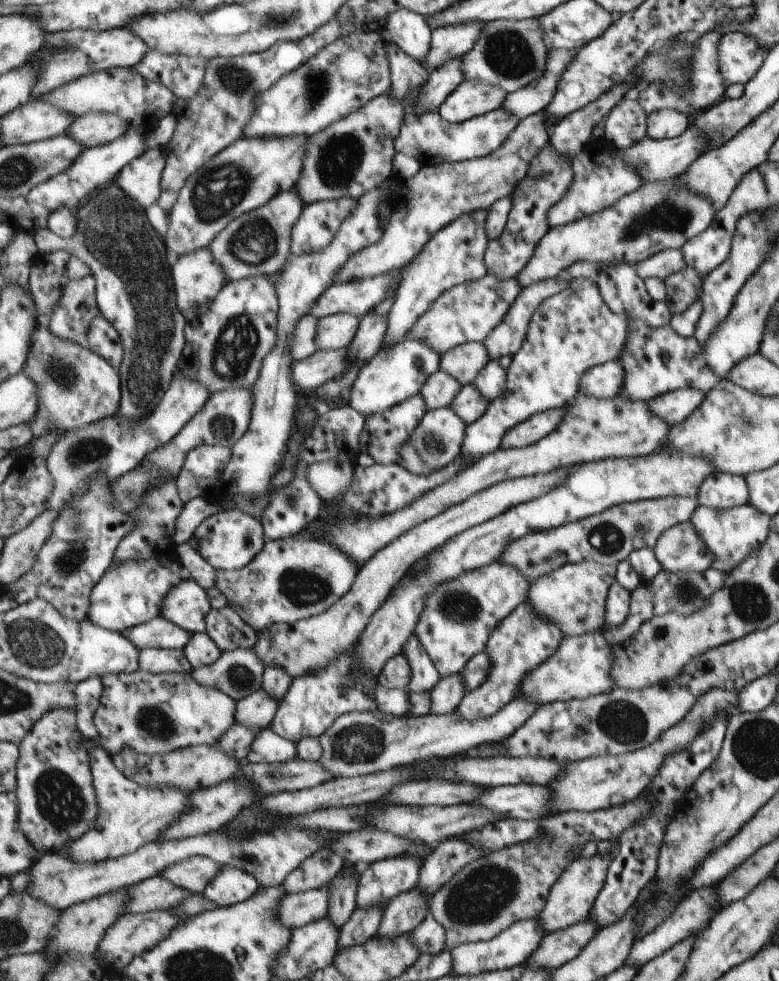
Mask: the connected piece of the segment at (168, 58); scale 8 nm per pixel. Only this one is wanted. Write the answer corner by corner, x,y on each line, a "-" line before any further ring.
152,50
133,66
133,70
145,80
167,86
179,99
193,100
204,83
209,61
207,58
167,55

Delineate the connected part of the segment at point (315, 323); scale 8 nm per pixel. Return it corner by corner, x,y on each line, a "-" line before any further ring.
307,314
299,323
298,330
293,332
293,340
289,342
289,352
295,356
295,361
305,360
319,351
317,332
321,319

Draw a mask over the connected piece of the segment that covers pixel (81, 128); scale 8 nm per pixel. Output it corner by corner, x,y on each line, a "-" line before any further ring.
93,112
77,117
66,134
85,148
101,147
124,136
130,127
129,122
117,114

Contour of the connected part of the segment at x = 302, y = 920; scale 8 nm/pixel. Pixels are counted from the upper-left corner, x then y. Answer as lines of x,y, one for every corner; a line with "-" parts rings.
329,882
323,888
313,888
300,894
287,893
287,896
281,898
281,904
279,904
281,922
293,931
328,916
331,886
333,882

